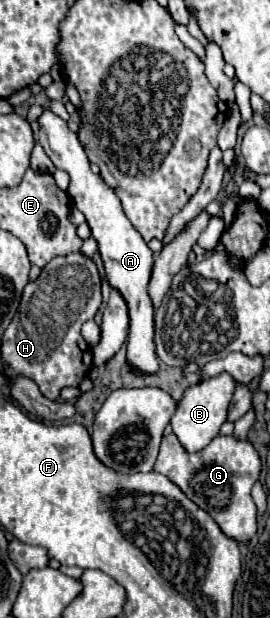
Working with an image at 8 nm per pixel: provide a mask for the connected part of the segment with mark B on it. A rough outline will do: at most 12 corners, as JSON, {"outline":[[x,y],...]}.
{"outline":[[231,374],[187,386],[171,428],[187,452],[219,434],[235,392]]}

